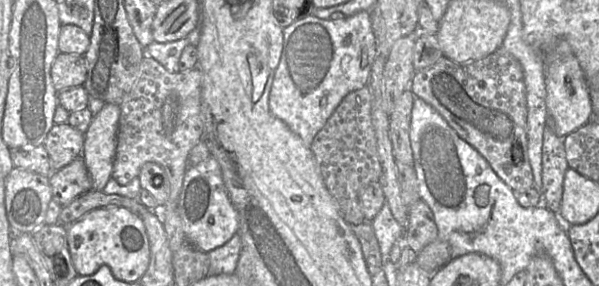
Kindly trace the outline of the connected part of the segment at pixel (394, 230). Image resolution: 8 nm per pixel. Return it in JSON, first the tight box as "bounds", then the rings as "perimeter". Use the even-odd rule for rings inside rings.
{"bounds":[371,202,404,266],"perimeter":[[[386,202],[371,221],[371,225],[379,243],[384,266],[384,263],[390,257],[391,249],[395,241],[404,234],[404,227],[394,218]]]}

